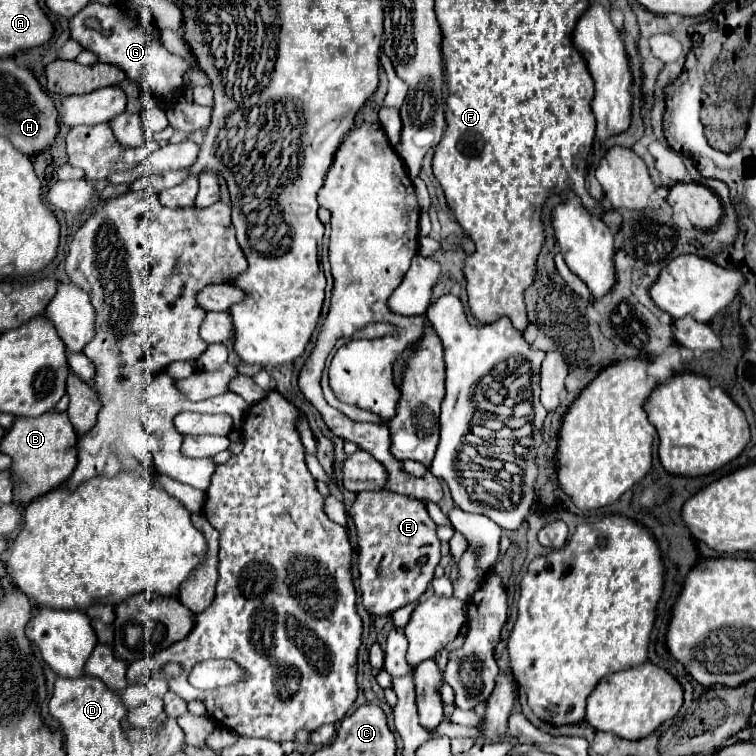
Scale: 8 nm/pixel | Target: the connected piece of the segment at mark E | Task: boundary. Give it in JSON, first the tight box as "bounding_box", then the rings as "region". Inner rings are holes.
{"bounding_box":[350,489,440,615],"region":[[[388,489],[364,491],[352,503],[350,517],[358,529],[358,571],[364,607],[372,615],[390,615],[416,601],[428,589],[440,561],[440,541],[426,505]]]}

